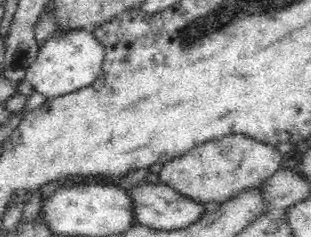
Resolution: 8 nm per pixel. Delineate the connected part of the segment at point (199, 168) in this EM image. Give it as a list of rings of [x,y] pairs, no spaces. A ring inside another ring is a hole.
[[[228,135],[218,140],[209,140],[190,152],[165,162],[159,172],[159,183],[171,186],[182,196],[199,204],[222,204],[226,200],[232,200],[240,192],[266,182],[285,165],[285,157],[277,147],[246,135]]]

